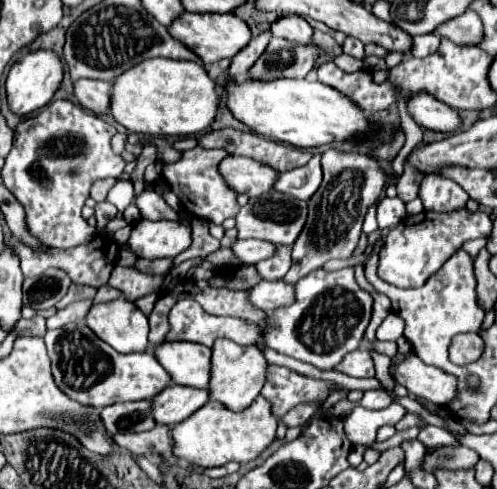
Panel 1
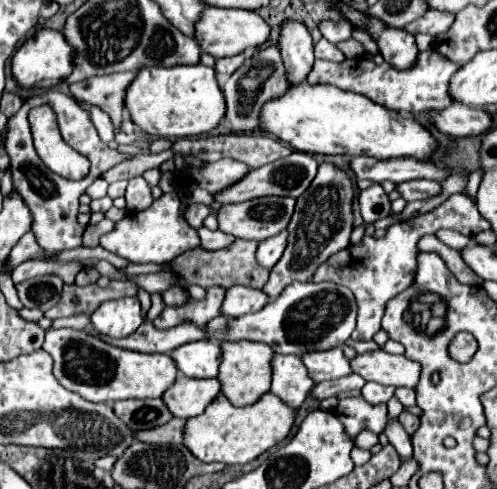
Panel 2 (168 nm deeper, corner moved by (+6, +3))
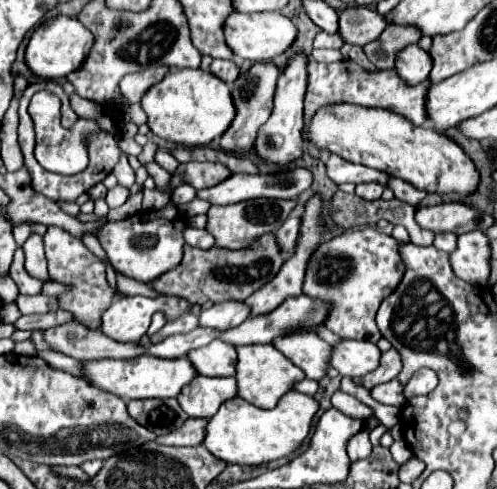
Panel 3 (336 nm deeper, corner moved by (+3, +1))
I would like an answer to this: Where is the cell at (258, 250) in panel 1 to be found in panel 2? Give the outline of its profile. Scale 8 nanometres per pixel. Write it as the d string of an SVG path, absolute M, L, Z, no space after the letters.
M206 227L198 229L198 237L200 237L200 247L210 249L210 251L224 249L224 247L228 247L234 241L232 235L224 235L222 231L210 231Z

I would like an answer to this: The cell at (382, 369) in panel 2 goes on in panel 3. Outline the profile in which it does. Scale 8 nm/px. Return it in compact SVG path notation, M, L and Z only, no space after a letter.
M341 341L333 347L331 365L339 373L371 373L379 367L381 351L375 343L367 341Z

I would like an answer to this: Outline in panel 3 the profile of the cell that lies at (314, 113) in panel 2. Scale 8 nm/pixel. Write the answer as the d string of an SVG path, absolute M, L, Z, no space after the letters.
M329 103L315 111L315 115L305 125L303 135L319 151L345 157L351 163L387 171L391 177L409 181L417 189L425 189L429 193L445 195L457 191L461 195L469 195L477 189L479 183L479 173L473 161L455 141L435 129L411 125L411 121L387 109Z

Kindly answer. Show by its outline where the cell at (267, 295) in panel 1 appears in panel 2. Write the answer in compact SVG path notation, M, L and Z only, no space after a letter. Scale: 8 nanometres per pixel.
M236 285L236 287L226 289L226 297L224 297L220 311L226 319L230 319L230 317L240 317L252 311L258 311L266 303L268 303L268 297L262 291L250 289L244 285Z

